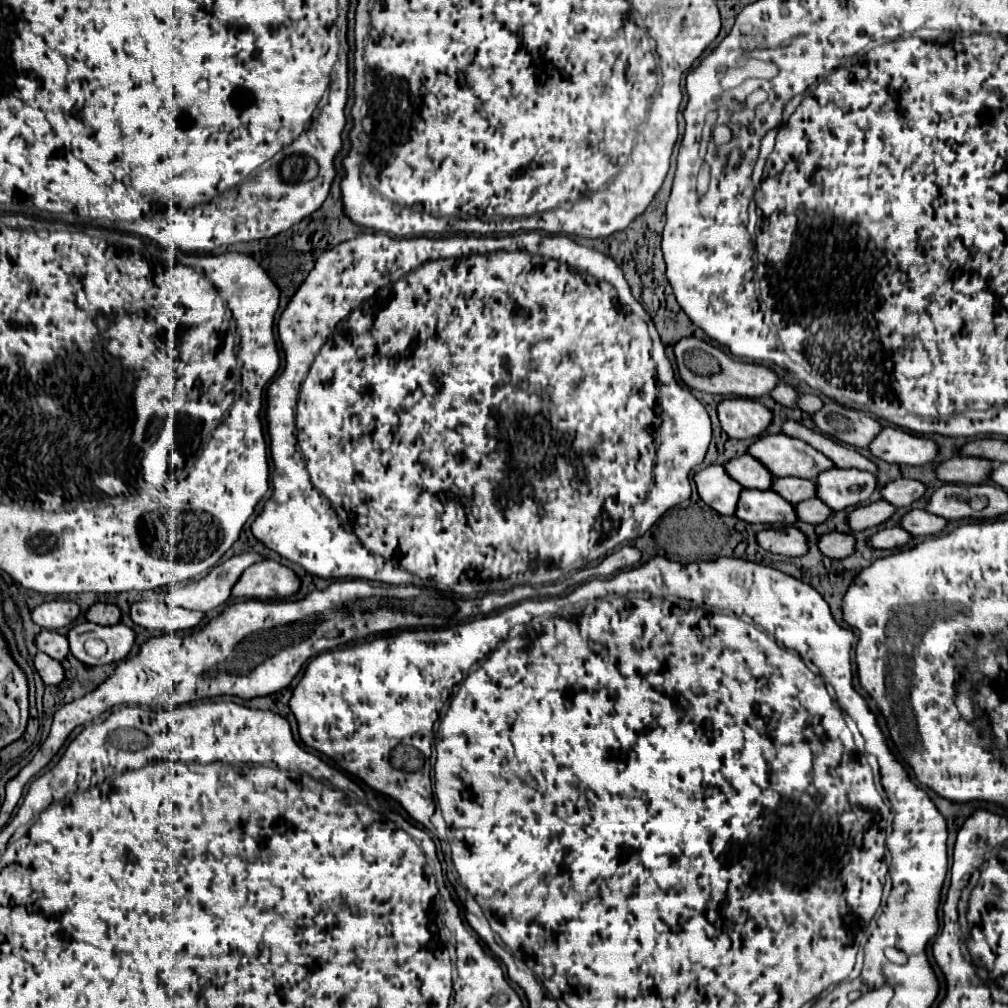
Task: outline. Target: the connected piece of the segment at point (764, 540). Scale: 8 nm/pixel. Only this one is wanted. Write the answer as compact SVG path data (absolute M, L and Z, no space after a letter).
M794 525L764 529L756 535L756 539L766 551L772 553L788 557L800 557L802 553L808 553L808 537Z

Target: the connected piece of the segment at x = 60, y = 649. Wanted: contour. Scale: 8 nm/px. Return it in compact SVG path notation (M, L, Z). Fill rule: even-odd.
M44 629L42 633L38 633L36 645L38 645L38 649L40 649L42 653L46 653L46 655L58 659L58 661L62 661L62 659L70 653L68 639L66 639L64 635L56 633L56 631L46 631L46 629Z

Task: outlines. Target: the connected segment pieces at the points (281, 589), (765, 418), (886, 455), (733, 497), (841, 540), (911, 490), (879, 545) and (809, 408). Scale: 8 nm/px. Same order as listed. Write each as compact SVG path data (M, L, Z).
M264 559L248 567L234 585L232 595L238 599L268 599L280 601L300 591L300 577L276 561Z
M724 399L718 405L722 429L734 439L760 437L772 423L772 411L750 399Z
M884 427L868 449L872 455L898 465L926 465L938 455L934 439L900 427Z
M710 465L694 477L700 499L720 515L734 515L740 501L742 485L734 481L722 465Z
M832 531L832 533L824 535L824 537L820 537L818 547L820 547L820 551L822 551L826 557L844 559L844 557L848 557L848 555L852 555L852 553L856 551L856 539L854 539L854 535L850 535L850 533Z
M896 479L882 489L882 499L892 505L908 507L926 493L926 485L916 479Z
M894 527L894 529L882 529L882 531L878 531L870 539L870 545L876 547L876 549L898 549L898 547L908 545L912 539L914 539L912 533L908 533L902 527Z
M800 395L800 409L806 413L818 413L824 407L818 395Z

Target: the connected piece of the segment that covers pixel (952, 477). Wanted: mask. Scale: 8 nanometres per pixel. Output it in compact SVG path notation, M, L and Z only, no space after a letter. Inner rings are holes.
M952 457L938 467L938 479L948 483L988 483L994 463L980 457Z

